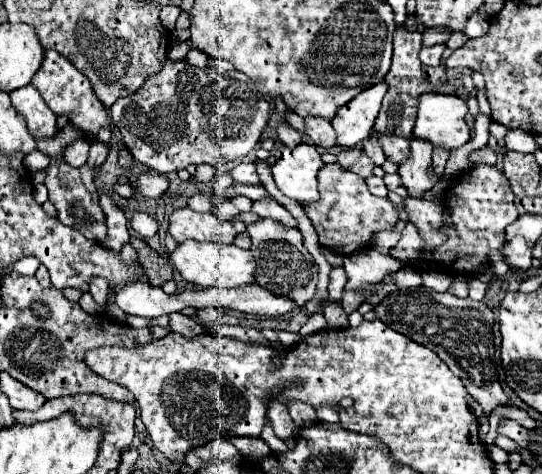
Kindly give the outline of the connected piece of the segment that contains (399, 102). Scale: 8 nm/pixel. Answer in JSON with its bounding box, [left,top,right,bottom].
[376,27,434,139]

